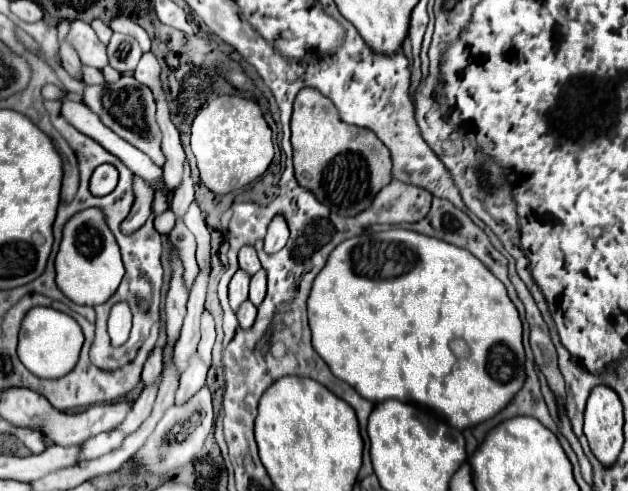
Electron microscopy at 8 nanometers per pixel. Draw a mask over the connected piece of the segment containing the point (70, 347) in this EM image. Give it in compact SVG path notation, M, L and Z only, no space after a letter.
M36 306L26 312L18 334L18 358L38 378L60 378L74 368L84 336L74 318L50 306Z

